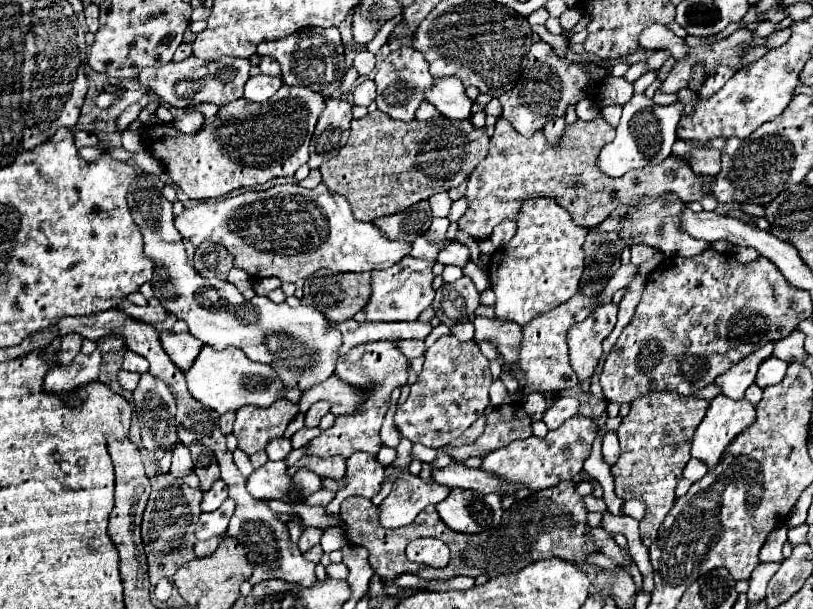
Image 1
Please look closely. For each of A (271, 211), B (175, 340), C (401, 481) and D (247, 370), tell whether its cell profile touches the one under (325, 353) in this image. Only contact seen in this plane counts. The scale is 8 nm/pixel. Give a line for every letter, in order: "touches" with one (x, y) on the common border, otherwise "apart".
A: touches (177, 229)
B: touches (196, 337)
C: apart
D: touches (251, 360)

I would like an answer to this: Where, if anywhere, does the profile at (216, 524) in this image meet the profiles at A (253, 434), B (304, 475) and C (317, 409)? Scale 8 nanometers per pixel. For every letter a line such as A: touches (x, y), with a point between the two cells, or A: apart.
A: apart
B: apart
C: apart

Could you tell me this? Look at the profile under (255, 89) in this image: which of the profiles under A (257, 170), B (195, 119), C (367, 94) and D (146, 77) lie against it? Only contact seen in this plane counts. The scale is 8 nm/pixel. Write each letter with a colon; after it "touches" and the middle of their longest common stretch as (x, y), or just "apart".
A: touches (262, 101)
B: apart
C: apart
D: touches (244, 86)

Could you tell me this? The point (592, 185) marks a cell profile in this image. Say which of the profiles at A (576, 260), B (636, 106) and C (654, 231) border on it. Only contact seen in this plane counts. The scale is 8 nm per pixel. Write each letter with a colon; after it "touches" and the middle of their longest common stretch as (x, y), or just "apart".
A: touches (558, 205)
B: touches (599, 155)
C: touches (659, 195)

